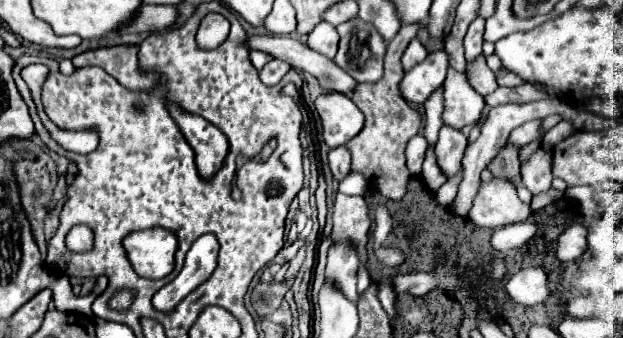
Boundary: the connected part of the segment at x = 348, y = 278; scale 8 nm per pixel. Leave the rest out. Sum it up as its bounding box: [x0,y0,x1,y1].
[326,240,360,302]

